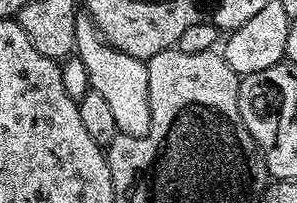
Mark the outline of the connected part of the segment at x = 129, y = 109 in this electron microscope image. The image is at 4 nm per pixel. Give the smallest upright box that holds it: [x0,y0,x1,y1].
[75,17,151,137]

